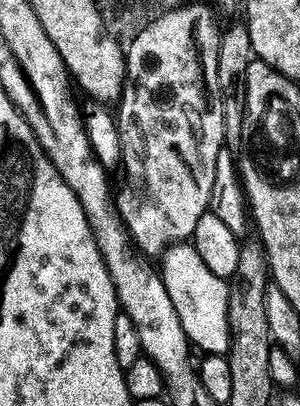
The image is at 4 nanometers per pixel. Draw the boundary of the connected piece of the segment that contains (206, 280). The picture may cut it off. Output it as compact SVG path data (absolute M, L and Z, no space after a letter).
M191 242L173 245L167 252L163 253L162 261L159 265L159 274L164 279L166 294L170 294L170 302L174 302L174 311L177 312L178 318L182 322L182 330L186 334L189 345L193 349L201 348L201 353L209 356L223 356L229 351L232 345L231 324L228 321L228 298L230 284L225 277L213 274L206 267L206 262L198 258L198 250Z

